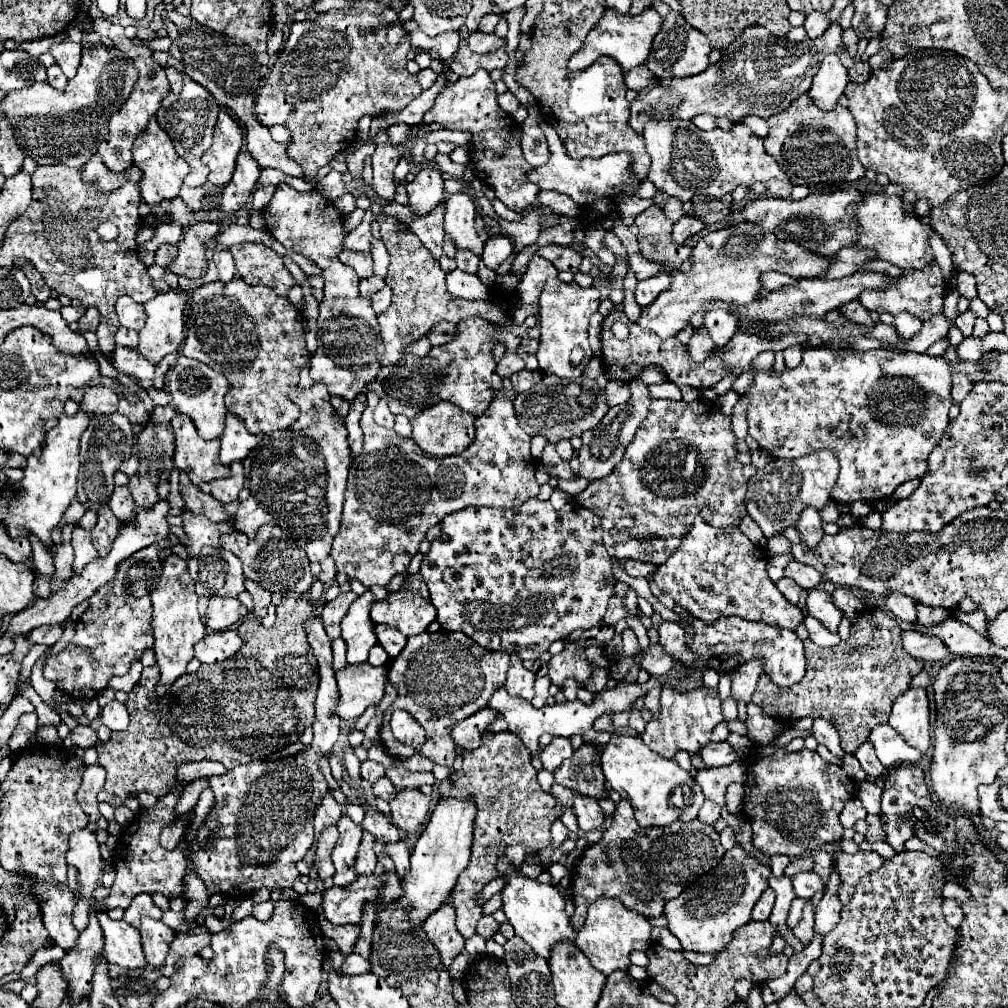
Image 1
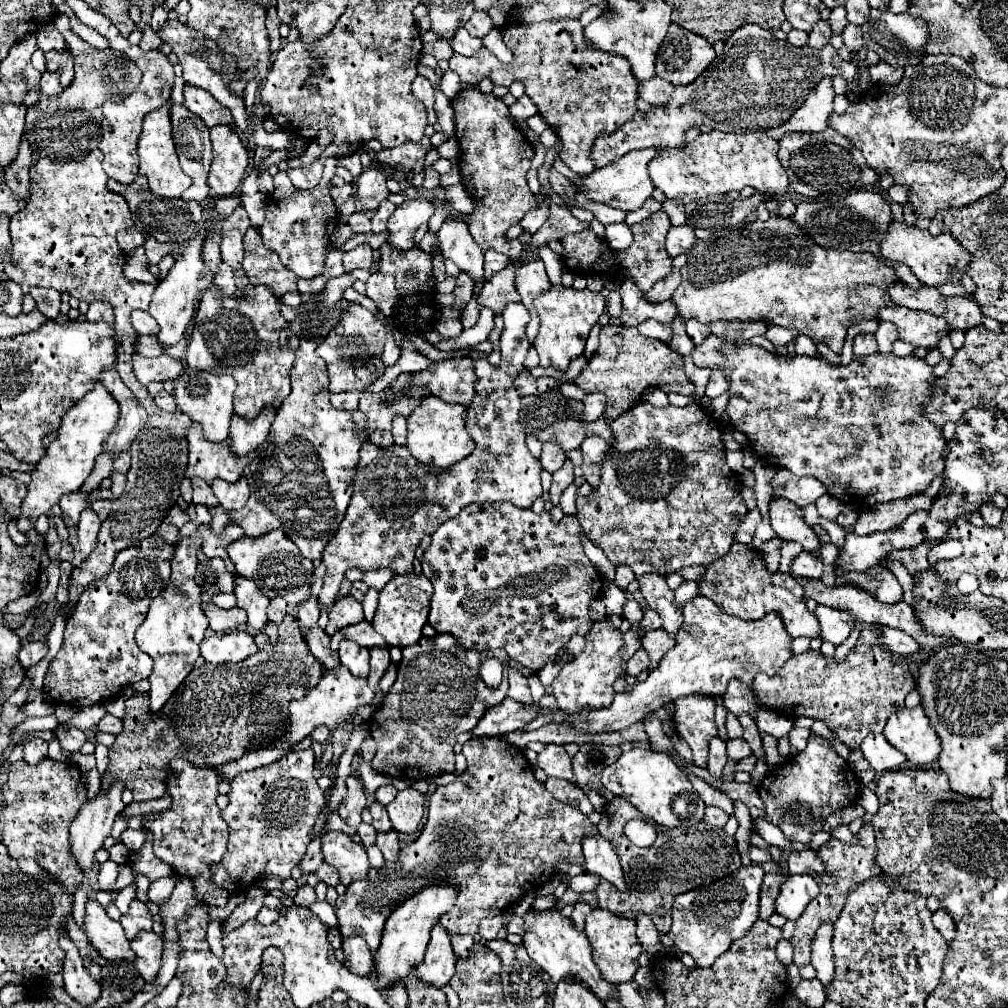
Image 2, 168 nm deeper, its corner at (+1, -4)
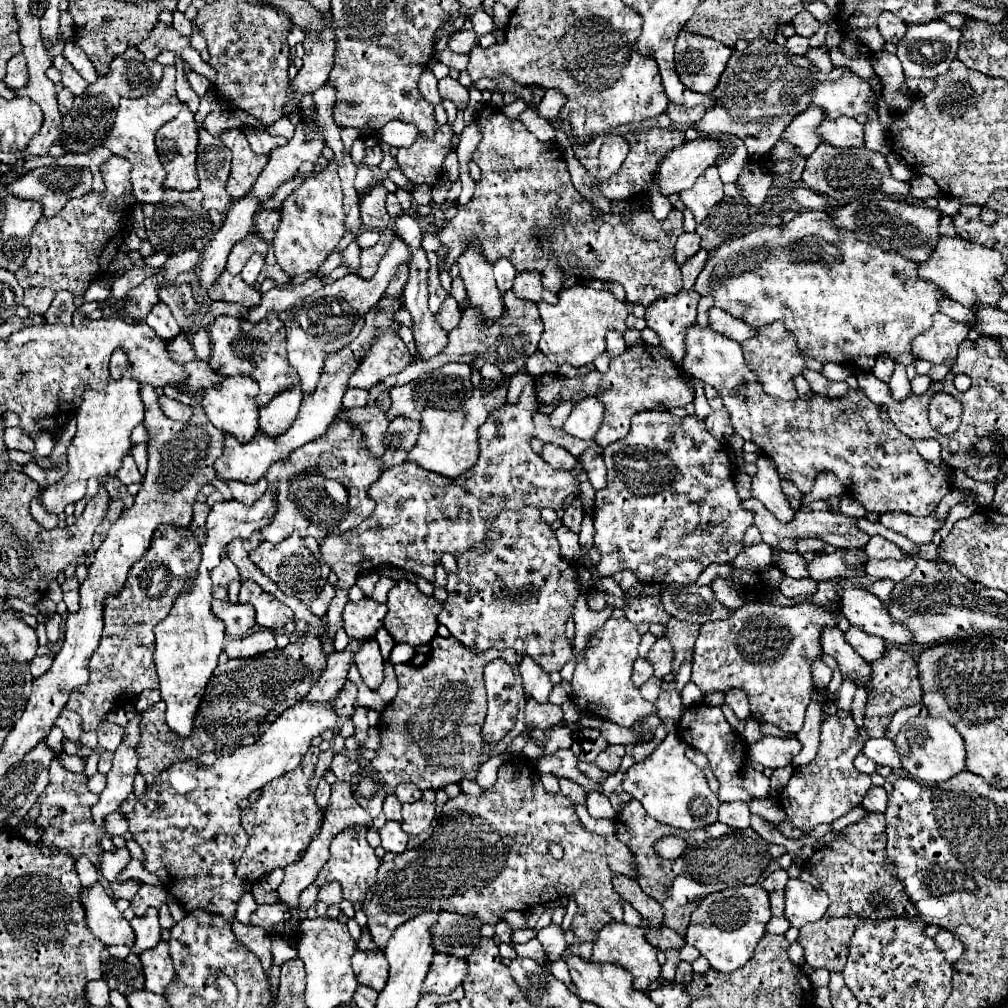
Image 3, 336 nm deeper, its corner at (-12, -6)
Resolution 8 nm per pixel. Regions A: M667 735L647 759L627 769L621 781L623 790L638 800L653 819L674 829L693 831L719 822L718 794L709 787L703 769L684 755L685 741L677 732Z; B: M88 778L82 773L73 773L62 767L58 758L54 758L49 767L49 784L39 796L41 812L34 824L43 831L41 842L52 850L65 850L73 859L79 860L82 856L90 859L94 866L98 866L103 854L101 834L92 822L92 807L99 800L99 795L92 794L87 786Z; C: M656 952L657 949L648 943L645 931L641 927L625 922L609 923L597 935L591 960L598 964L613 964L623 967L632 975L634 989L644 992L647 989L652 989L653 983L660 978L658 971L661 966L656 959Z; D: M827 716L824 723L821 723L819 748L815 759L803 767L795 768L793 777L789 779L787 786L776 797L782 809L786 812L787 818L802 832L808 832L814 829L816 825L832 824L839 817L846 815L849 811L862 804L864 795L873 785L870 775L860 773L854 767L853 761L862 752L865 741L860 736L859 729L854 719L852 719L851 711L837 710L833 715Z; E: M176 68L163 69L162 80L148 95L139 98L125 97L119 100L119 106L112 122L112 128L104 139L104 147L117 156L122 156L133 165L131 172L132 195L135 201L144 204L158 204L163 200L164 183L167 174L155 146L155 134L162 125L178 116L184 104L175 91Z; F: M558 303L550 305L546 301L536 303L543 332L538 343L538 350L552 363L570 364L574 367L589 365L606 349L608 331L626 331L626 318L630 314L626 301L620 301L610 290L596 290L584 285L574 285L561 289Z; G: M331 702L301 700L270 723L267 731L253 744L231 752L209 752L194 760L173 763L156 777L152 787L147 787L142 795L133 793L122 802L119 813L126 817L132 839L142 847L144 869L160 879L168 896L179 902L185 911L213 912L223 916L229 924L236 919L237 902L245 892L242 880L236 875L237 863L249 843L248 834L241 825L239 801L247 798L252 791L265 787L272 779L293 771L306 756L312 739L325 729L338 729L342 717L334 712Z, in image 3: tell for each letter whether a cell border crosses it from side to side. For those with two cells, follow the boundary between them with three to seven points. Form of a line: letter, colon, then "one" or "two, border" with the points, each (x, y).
A: one
B: one
C: one
D: one
E: one
F: one
G: one

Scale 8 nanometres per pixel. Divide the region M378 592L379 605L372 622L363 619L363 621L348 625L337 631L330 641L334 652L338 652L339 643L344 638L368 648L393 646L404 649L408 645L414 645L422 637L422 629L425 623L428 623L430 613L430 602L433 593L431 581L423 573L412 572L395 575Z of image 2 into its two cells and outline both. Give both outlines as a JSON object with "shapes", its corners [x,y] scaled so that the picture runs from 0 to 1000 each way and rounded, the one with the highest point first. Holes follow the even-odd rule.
{"shapes":[[[[403,568],[392,570],[383,578],[382,582],[375,586],[376,600],[372,607],[368,620],[376,630],[379,630],[385,641],[404,643],[411,640],[419,632],[419,624],[425,618],[427,597],[430,588],[430,580],[420,568]]],[[[362,614],[352,618],[351,620],[345,620],[341,624],[334,626],[334,628],[329,631],[327,638],[331,647],[335,647],[336,638],[341,633],[352,636],[352,639],[359,640],[360,642],[386,642],[380,631],[373,628],[368,617],[362,616]]]]}

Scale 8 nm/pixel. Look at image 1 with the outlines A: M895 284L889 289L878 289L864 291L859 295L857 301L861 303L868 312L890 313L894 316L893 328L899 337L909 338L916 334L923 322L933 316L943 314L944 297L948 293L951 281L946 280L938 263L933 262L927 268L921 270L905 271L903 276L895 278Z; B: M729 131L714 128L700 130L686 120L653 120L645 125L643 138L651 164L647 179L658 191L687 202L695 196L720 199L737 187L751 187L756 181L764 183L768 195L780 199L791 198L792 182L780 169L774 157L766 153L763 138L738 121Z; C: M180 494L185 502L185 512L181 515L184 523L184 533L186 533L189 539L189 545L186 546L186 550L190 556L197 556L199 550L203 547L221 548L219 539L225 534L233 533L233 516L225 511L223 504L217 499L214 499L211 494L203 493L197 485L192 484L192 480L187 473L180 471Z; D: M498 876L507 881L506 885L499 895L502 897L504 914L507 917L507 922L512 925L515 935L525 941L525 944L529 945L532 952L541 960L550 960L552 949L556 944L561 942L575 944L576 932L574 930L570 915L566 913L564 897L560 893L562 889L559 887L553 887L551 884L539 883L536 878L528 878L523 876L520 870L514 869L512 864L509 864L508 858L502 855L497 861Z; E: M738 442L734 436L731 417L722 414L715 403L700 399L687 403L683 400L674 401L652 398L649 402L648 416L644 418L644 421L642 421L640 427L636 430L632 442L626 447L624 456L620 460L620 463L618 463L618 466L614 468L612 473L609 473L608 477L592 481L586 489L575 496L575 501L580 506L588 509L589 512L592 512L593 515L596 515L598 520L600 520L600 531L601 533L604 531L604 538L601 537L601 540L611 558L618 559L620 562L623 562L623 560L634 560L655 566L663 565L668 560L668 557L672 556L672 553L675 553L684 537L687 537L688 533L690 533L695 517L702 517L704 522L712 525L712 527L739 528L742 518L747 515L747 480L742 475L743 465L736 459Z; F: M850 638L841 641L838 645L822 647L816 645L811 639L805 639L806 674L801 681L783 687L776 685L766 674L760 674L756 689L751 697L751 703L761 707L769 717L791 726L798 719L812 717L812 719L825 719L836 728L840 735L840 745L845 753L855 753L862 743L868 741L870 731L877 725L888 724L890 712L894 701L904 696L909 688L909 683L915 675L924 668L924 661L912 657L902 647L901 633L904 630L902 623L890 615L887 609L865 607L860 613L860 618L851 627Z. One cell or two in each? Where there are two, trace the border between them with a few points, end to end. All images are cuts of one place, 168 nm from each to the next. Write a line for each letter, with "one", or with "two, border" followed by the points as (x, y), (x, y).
A: two, border (894, 316), (899, 312), (906, 311), (922, 322)
B: one
C: two, border (186, 510), (195, 514), (204, 514), (211, 520), (227, 521), (232, 524)
D: one
E: one
F: one

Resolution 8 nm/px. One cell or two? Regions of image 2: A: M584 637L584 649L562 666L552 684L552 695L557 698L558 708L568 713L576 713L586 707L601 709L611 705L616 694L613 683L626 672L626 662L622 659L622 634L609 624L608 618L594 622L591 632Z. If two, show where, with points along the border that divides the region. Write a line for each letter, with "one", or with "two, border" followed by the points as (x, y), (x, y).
A: one

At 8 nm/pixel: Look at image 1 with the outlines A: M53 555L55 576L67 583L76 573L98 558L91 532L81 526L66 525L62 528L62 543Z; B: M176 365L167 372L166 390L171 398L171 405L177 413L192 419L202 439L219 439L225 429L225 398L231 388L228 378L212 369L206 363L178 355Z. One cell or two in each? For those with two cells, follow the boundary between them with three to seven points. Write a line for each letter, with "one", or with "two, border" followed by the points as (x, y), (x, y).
A: two, border (75, 526), (72, 529), (70, 538), (74, 555), (71, 566), (74, 573)
B: one

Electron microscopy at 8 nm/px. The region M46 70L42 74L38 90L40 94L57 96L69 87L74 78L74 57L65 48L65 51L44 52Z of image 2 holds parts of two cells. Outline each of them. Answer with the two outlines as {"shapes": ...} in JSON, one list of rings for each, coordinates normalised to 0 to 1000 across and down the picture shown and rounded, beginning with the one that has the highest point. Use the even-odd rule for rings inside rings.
{"shapes":[[[[64,48],[64,51],[47,51],[44,52],[46,59],[46,70],[56,71],[60,75],[60,81],[63,86],[68,86],[73,77],[73,57]]],[[[45,69],[42,73],[38,89],[40,89],[41,94],[57,95],[63,91],[64,87],[65,86],[61,84],[60,75],[58,75],[56,71],[49,71]]]]}

